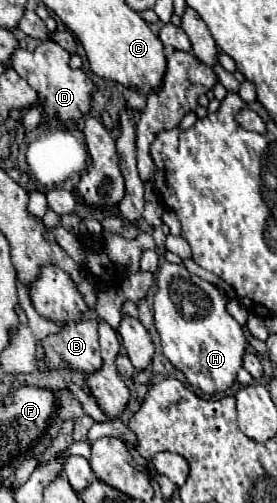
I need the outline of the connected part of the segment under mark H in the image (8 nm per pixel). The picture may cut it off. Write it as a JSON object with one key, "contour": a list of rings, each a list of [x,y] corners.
{"contour":[[[164,262],[160,266],[160,270],[156,274],[156,284],[158,284],[158,292],[154,296],[152,310],[154,310],[154,326],[160,334],[164,356],[178,370],[184,372],[186,380],[194,388],[200,388],[206,394],[228,390],[234,384],[236,372],[242,366],[242,354],[246,350],[246,336],[244,336],[242,326],[228,314],[224,292],[218,290],[214,284],[202,280],[200,276],[190,274],[184,266],[170,264],[170,262]]]}

